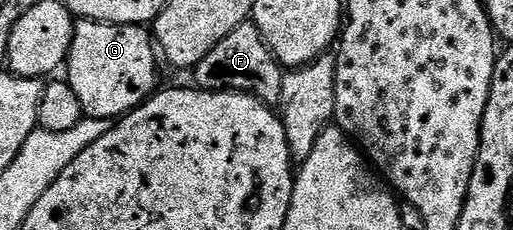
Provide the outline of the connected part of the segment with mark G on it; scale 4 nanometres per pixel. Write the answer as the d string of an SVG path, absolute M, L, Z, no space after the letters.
M79 19L75 23L71 50L67 52L65 80L81 99L86 116L111 121L130 113L156 92L158 60L156 42L144 26Z

